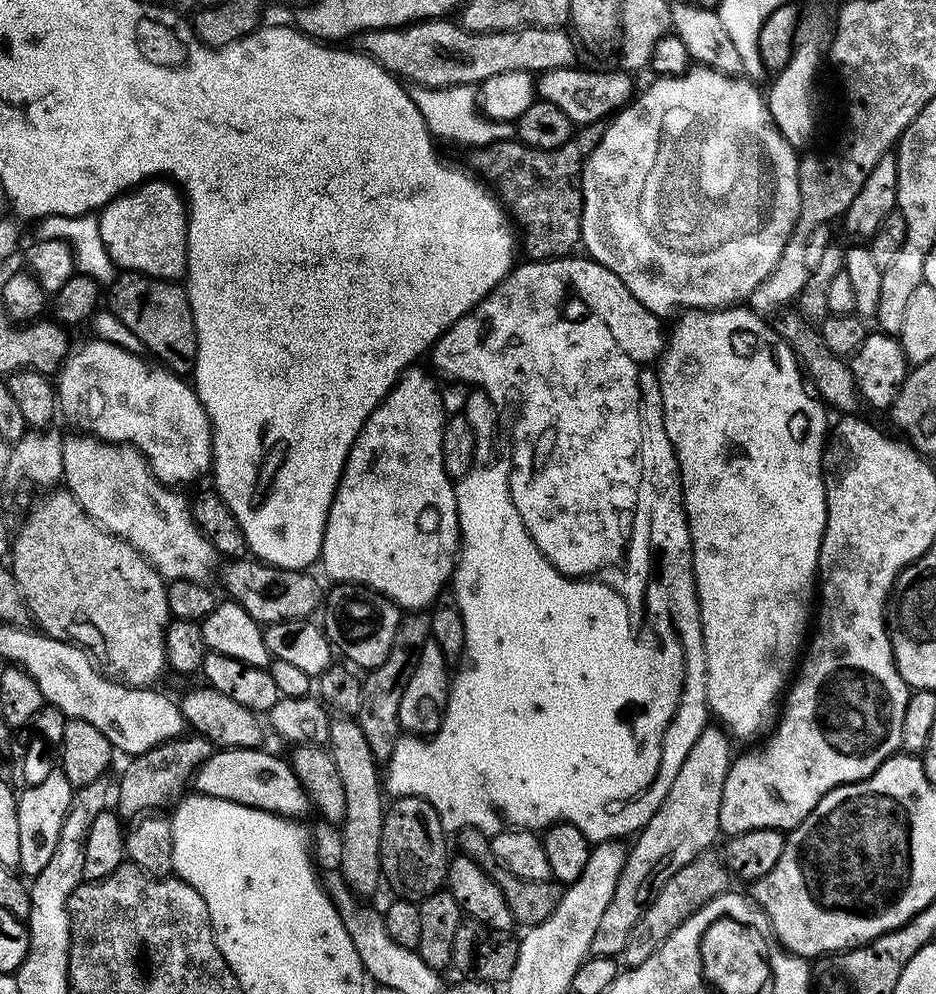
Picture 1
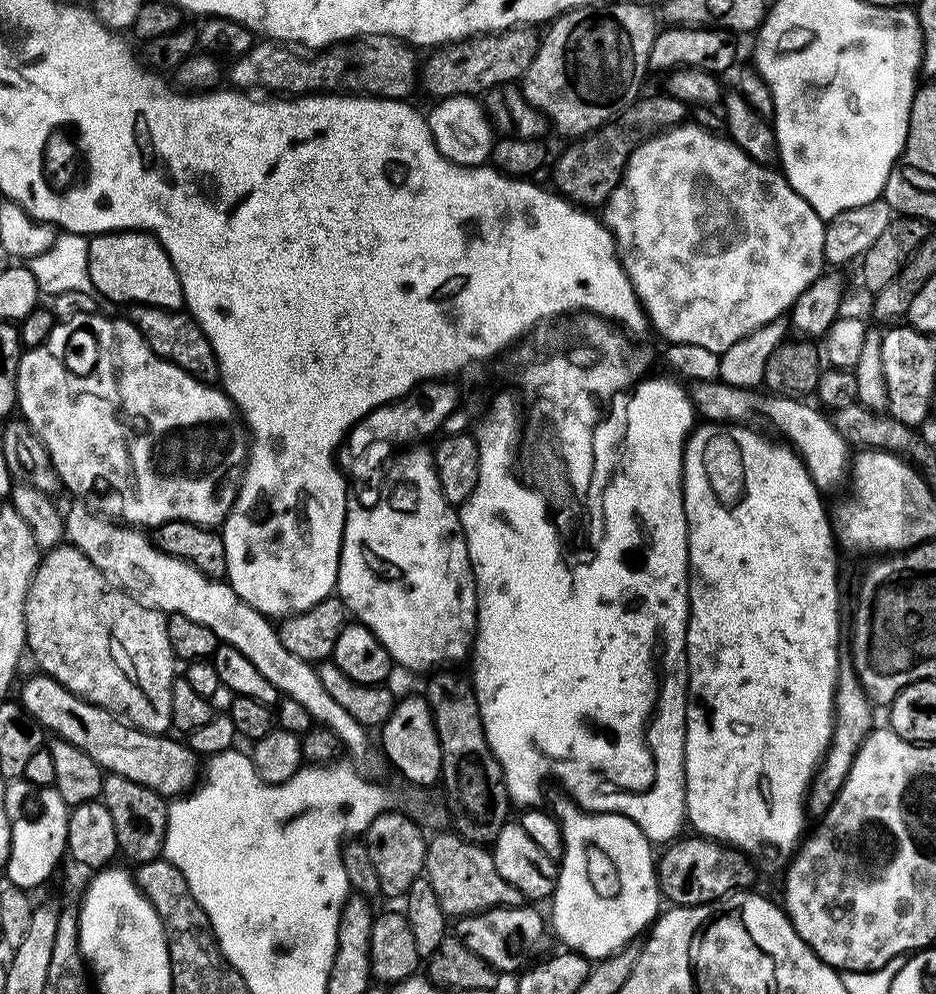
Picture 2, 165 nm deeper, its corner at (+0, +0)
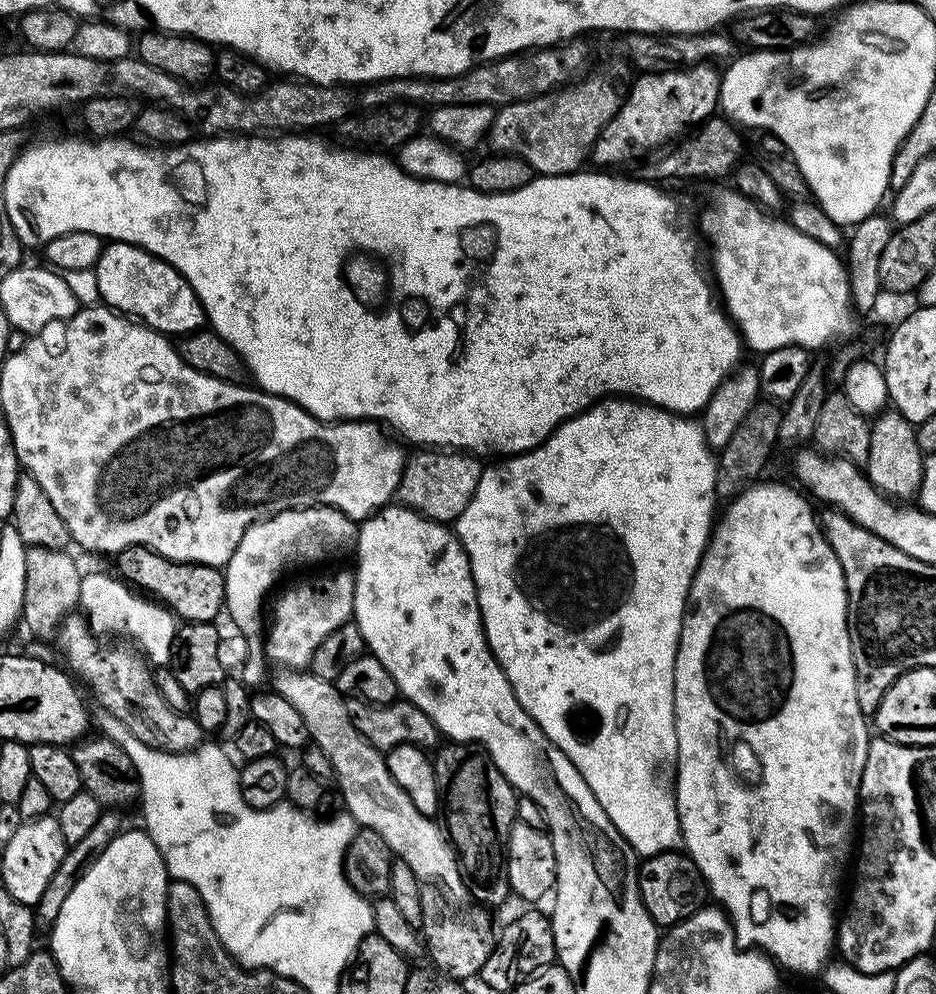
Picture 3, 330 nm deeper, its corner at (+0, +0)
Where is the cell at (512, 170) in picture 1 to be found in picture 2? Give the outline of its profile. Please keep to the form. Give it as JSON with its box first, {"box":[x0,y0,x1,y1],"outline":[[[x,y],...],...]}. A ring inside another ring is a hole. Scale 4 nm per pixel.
{"box":[552,95,689,210],"outline":[[[641,95],[620,113],[618,119],[613,118],[596,131],[569,143],[572,145],[557,158],[556,165],[552,168],[555,191],[573,205],[583,206],[588,210],[595,209],[595,204],[603,205],[616,189],[616,184],[624,173],[624,164],[634,149],[648,137],[685,123],[689,119],[688,110],[689,105],[674,96]]]}

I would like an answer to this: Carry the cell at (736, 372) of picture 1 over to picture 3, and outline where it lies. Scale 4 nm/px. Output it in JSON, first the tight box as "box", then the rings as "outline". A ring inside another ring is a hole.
{"box":[674,482,870,976],"outline":[[[752,482],[752,483],[749,483],[749,484],[748,484],[748,485],[747,485],[747,487],[745,487],[745,488],[744,488],[744,489],[743,489],[743,490],[740,490],[740,491],[737,491],[737,492],[736,492],[736,493],[735,493],[735,495],[733,495],[733,496],[736,496],[736,495],[737,495],[737,496],[736,496],[736,497],[734,497],[734,498],[733,498],[733,500],[732,500],[732,501],[730,501],[730,502],[729,502],[729,504],[728,504],[728,509],[726,509],[726,510],[725,510],[725,512],[724,512],[724,513],[722,513],[722,514],[721,514],[721,516],[720,516],[720,513],[719,513],[719,516],[718,516],[718,519],[717,519],[717,520],[716,520],[716,521],[715,521],[715,524],[714,524],[714,527],[713,527],[713,529],[712,529],[712,535],[711,535],[711,537],[710,537],[710,539],[709,539],[709,542],[708,542],[708,547],[707,547],[707,548],[705,548],[705,549],[704,549],[704,555],[703,555],[703,556],[701,556],[701,558],[700,558],[700,564],[699,564],[699,566],[698,566],[698,567],[696,567],[696,573],[695,573],[695,574],[694,574],[694,578],[693,578],[693,579],[692,579],[692,585],[691,585],[691,586],[690,586],[690,590],[689,590],[689,591],[688,591],[688,607],[687,607],[687,609],[686,609],[686,611],[685,611],[685,613],[684,613],[684,625],[683,625],[683,626],[682,626],[682,630],[681,630],[681,631],[680,631],[680,645],[679,645],[679,646],[678,646],[678,650],[677,650],[677,651],[676,651],[676,661],[675,661],[675,662],[674,662],[674,722],[675,722],[675,723],[676,723],[676,755],[675,755],[675,757],[674,757],[674,791],[675,791],[675,793],[676,793],[676,813],[677,813],[677,814],[678,814],[678,815],[679,815],[679,816],[680,816],[680,834],[681,834],[681,837],[682,837],[682,844],[683,844],[683,847],[685,847],[685,846],[686,846],[686,847],[688,847],[688,849],[686,849],[686,852],[687,852],[687,855],[688,855],[688,856],[689,856],[689,857],[690,857],[690,859],[692,859],[692,861],[693,861],[693,862],[694,862],[694,863],[696,863],[696,868],[697,868],[697,869],[698,869],[698,870],[699,870],[699,871],[700,871],[700,878],[701,878],[701,881],[703,881],[703,883],[704,883],[704,884],[705,884],[705,885],[706,885],[706,888],[707,888],[707,891],[708,891],[708,888],[709,888],[709,890],[710,890],[710,891],[712,891],[712,896],[713,896],[713,898],[714,898],[714,899],[716,899],[716,900],[717,900],[717,901],[716,901],[716,900],[713,900],[713,901],[715,901],[715,903],[716,903],[716,904],[717,904],[717,905],[719,905],[719,907],[720,907],[720,908],[721,908],[721,909],[723,909],[723,911],[724,911],[724,912],[725,912],[725,913],[726,913],[726,915],[727,915],[727,917],[728,917],[728,919],[729,919],[729,920],[731,920],[731,921],[732,921],[732,927],[733,927],[733,929],[734,929],[734,931],[735,931],[735,933],[736,933],[736,942],[737,942],[737,945],[740,945],[740,946],[755,946],[755,947],[756,947],[756,948],[757,948],[757,949],[760,949],[760,950],[763,950],[763,951],[764,951],[764,952],[765,952],[765,953],[767,953],[767,955],[769,955],[769,956],[771,956],[771,957],[772,957],[772,959],[773,959],[773,960],[775,960],[775,961],[776,961],[776,963],[777,963],[777,965],[780,965],[780,966],[783,966],[783,967],[784,967],[784,968],[785,968],[785,969],[787,969],[787,968],[786,968],[786,967],[788,967],[788,968],[789,968],[789,970],[790,970],[790,971],[792,971],[792,972],[805,972],[805,974],[806,974],[806,975],[808,975],[808,976],[812,976],[812,975],[814,975],[814,974],[815,974],[815,972],[816,972],[816,971],[817,971],[817,972],[816,972],[816,975],[817,975],[817,973],[819,973],[819,972],[820,972],[820,971],[821,971],[821,969],[823,969],[823,968],[824,968],[824,967],[825,967],[825,964],[826,964],[826,961],[827,961],[827,960],[828,960],[828,959],[829,959],[829,957],[828,957],[828,958],[827,958],[827,956],[828,956],[828,955],[830,955],[830,954],[831,954],[831,952],[834,952],[834,945],[835,945],[835,944],[836,944],[836,943],[837,943],[837,940],[838,940],[838,915],[837,915],[837,916],[836,916],[836,883],[838,883],[838,882],[839,882],[839,880],[840,880],[840,875],[842,875],[842,874],[843,874],[843,872],[844,872],[844,863],[846,863],[846,862],[847,862],[847,860],[848,860],[848,851],[850,851],[850,850],[851,850],[851,848],[852,848],[852,851],[853,851],[853,848],[854,848],[854,836],[853,836],[853,840],[852,840],[852,836],[851,836],[851,832],[852,832],[852,827],[854,827],[854,826],[855,826],[855,824],[856,824],[856,827],[857,827],[857,824],[858,824],[858,805],[859,805],[859,803],[860,803],[860,779],[861,779],[861,778],[862,778],[862,770],[863,770],[863,769],[864,769],[864,767],[865,767],[865,766],[866,766],[866,754],[867,754],[867,753],[868,753],[868,742],[869,742],[869,739],[870,739],[870,733],[868,733],[868,728],[869,728],[869,732],[870,732],[870,724],[869,724],[869,721],[868,721],[868,720],[867,720],[867,719],[866,719],[866,717],[865,717],[865,714],[864,714],[864,711],[862,711],[862,709],[860,709],[860,707],[859,707],[859,706],[858,706],[858,690],[857,690],[857,689],[856,689],[856,667],[855,667],[855,666],[854,666],[854,658],[853,658],[853,657],[852,657],[852,643],[851,643],[851,642],[850,642],[850,630],[849,630],[849,629],[848,629],[848,595],[847,595],[847,594],[846,594],[846,582],[845,582],[845,581],[844,581],[844,575],[843,575],[843,574],[842,574],[842,566],[841,566],[841,565],[840,565],[840,563],[839,563],[839,562],[838,562],[838,558],[837,558],[837,557],[836,557],[836,555],[835,555],[835,554],[834,554],[834,550],[833,550],[833,549],[832,549],[832,547],[831,547],[831,546],[830,546],[830,542],[826,542],[826,538],[825,538],[825,537],[824,537],[824,529],[823,529],[823,528],[821,528],[821,527],[820,527],[820,521],[819,521],[819,519],[818,519],[818,516],[817,516],[817,513],[815,513],[815,514],[814,514],[814,513],[812,513],[812,508],[811,508],[811,506],[810,506],[810,505],[808,505],[808,500],[809,500],[809,497],[808,497],[808,496],[807,496],[807,495],[805,495],[805,493],[804,493],[804,492],[803,492],[803,491],[800,491],[800,492],[801,492],[801,493],[800,493],[800,492],[795,492],[795,490],[794,490],[794,489],[792,489],[792,488],[791,488],[791,486],[790,486],[790,485],[788,485],[788,484],[756,484],[756,483],[760,483],[760,482]]]}

